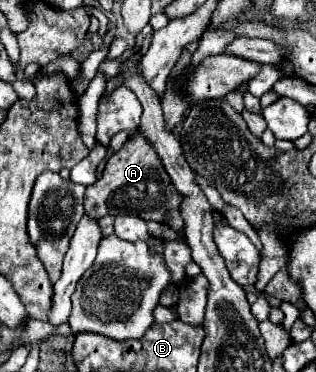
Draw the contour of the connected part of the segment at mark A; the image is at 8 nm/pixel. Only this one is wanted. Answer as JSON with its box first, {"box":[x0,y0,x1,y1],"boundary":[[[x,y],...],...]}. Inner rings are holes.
{"box":[84,131,184,231],"boundary":[[[140,131],[108,159],[100,181],[86,189],[84,205],[86,215],[94,219],[100,219],[104,215],[138,215],[144,221],[170,225],[174,231],[180,231],[184,227],[184,221],[180,217],[180,193],[174,189],[154,145]]]}

